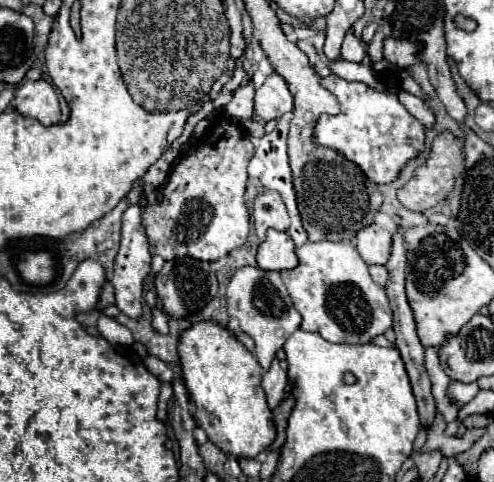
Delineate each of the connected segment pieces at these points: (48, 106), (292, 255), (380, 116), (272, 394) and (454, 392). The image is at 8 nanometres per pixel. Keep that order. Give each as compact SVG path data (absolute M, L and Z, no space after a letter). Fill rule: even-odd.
M40 79L40 81L24 81L14 95L16 111L38 119L42 125L56 125L60 121L60 105L54 87Z
M268 229L266 239L260 243L256 253L256 265L264 271L284 271L298 265L296 247L286 231Z
M334 73L322 77L320 85L336 95L340 103L340 113L322 113L312 129L312 141L344 155L348 161L358 165L372 183L382 185L394 181L406 161L426 149L422 123L406 111L396 93L382 93L364 83L350 83Z
M274 359L274 361L272 361L272 367L270 367L270 369L264 373L264 377L262 377L262 387L264 387L264 391L266 391L270 409L274 409L274 407L280 405L280 401L282 401L282 397L284 397L284 387L286 387L286 383L288 383L288 377L286 377L286 373L280 369L278 359Z
M450 381L448 387L448 395L452 401L456 401L460 407L466 405L468 401L472 401L478 393L478 383L460 383L460 381Z

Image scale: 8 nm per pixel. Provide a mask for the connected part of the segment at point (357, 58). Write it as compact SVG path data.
M348 29L346 39L344 39L344 43L342 43L342 59L344 59L344 61L360 63L362 57L364 57L362 41L360 41L360 37L354 35L354 29Z

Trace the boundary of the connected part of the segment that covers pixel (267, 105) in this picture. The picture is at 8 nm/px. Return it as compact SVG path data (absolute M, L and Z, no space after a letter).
M278 73L268 75L264 85L256 89L254 113L262 121L270 121L270 119L280 119L284 113L292 113L292 109L294 109L294 99L288 91L286 81Z

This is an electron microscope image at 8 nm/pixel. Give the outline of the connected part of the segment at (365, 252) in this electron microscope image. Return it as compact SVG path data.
M372 223L356 233L356 249L368 265L386 265L392 249L392 235Z

